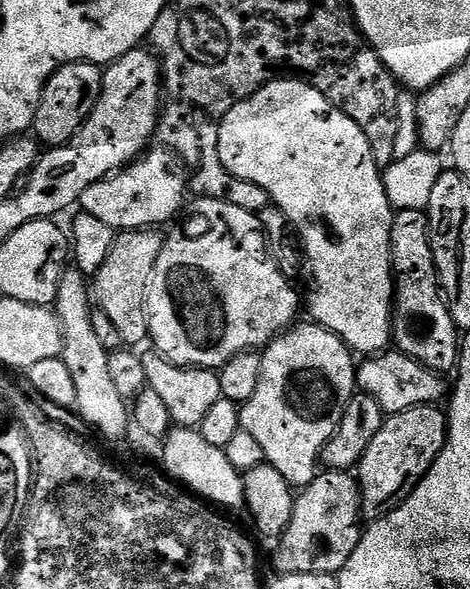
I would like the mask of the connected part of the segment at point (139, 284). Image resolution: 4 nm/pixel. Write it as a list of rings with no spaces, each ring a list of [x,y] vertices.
[[[157,228],[127,229],[119,232],[112,243],[112,251],[108,251],[108,259],[104,259],[104,267],[93,274],[92,297],[97,308],[112,319],[116,331],[120,331],[123,346],[138,347],[150,336],[148,315],[146,314],[146,296],[150,290],[150,280],[156,267],[156,259],[160,259],[160,251],[164,237]]]

